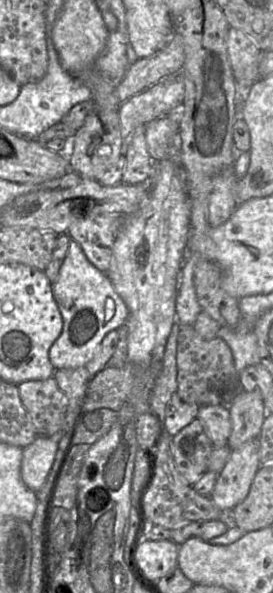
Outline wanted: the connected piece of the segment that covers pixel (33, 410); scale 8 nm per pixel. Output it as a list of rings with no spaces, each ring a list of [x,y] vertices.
[[[54,377],[18,384],[21,402],[38,436],[59,434],[65,418],[67,397]]]

